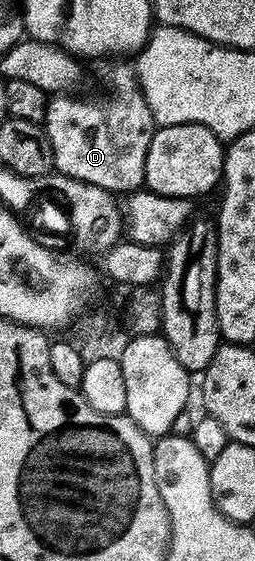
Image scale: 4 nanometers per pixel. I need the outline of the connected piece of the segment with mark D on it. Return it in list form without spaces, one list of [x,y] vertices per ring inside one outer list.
[[[126,61],[111,63],[114,64],[102,71],[102,83],[110,90],[107,99],[77,99],[74,93],[55,94],[48,105],[44,126],[52,145],[54,171],[57,174],[79,179],[88,185],[100,185],[113,193],[133,193],[146,182],[148,145],[152,145],[156,124],[152,109],[148,109],[148,101],[143,97],[142,87],[138,84],[137,70],[131,64],[129,67]]]

